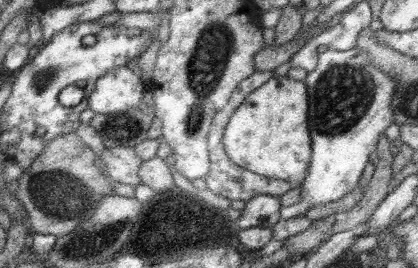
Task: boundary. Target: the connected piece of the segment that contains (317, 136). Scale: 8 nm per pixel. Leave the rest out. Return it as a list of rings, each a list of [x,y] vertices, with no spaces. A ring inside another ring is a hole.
[[[327,50],[319,53],[315,69],[307,73],[304,82],[309,108],[310,161],[307,177],[297,187],[303,199],[279,209],[281,219],[304,216],[309,206],[335,202],[353,190],[369,154],[376,150],[379,135],[394,122],[389,103],[396,89],[395,80],[391,74],[371,66],[365,52]]]

